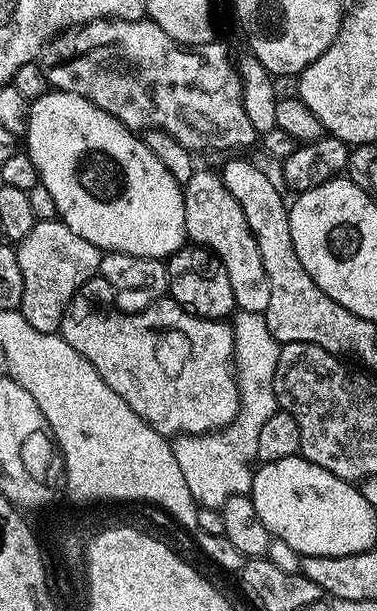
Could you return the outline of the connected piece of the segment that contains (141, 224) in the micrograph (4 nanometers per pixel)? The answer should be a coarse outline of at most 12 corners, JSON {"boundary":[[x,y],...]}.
{"boundary":[[76,93],[23,143],[60,222],[102,252],[186,246],[185,193],[134,128]]}

